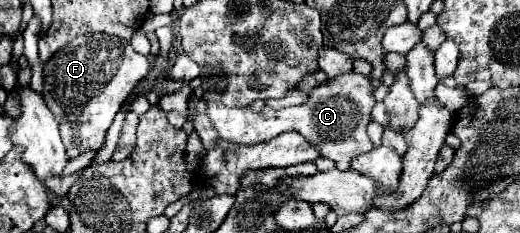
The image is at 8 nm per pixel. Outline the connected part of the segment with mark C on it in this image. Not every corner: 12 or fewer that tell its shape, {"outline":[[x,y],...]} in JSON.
{"outline":[[348,71],[302,105],[260,111],[206,101],[224,141],[298,131],[338,169],[374,147],[368,77]]}

